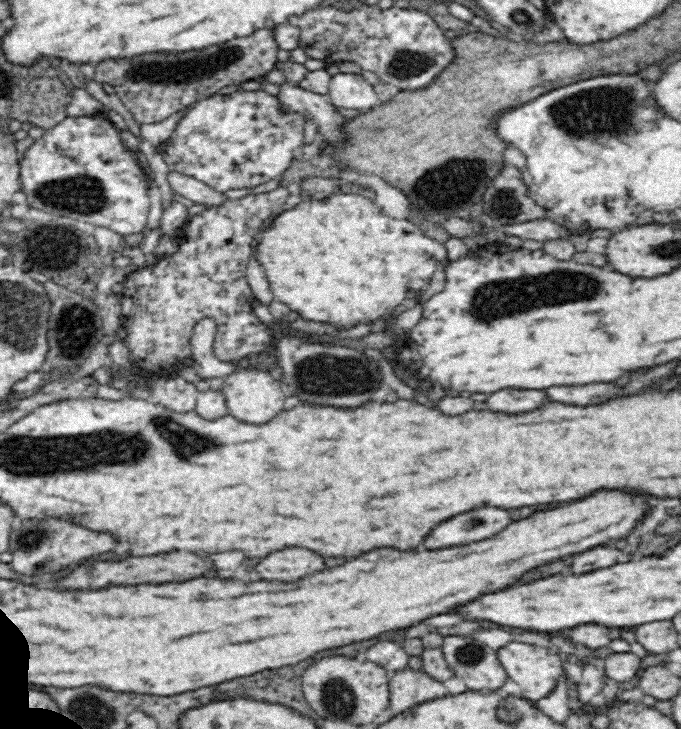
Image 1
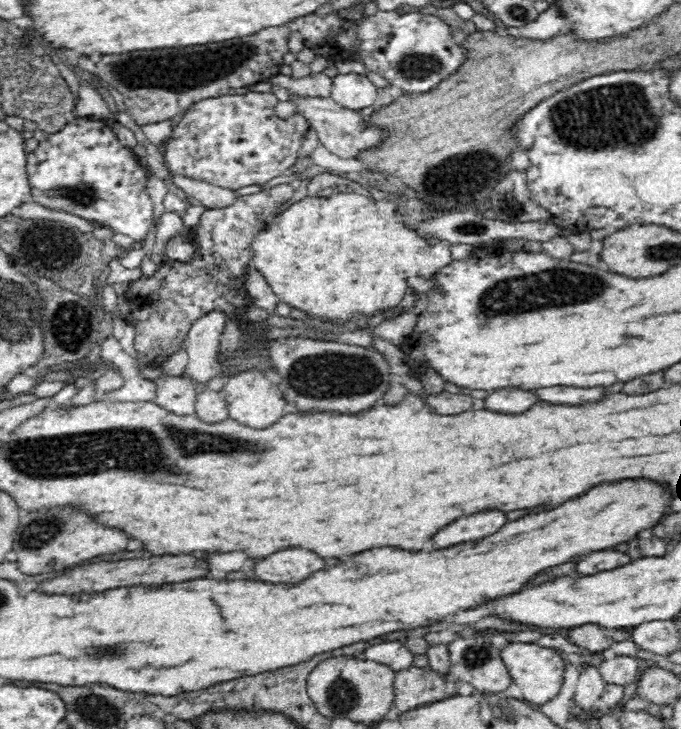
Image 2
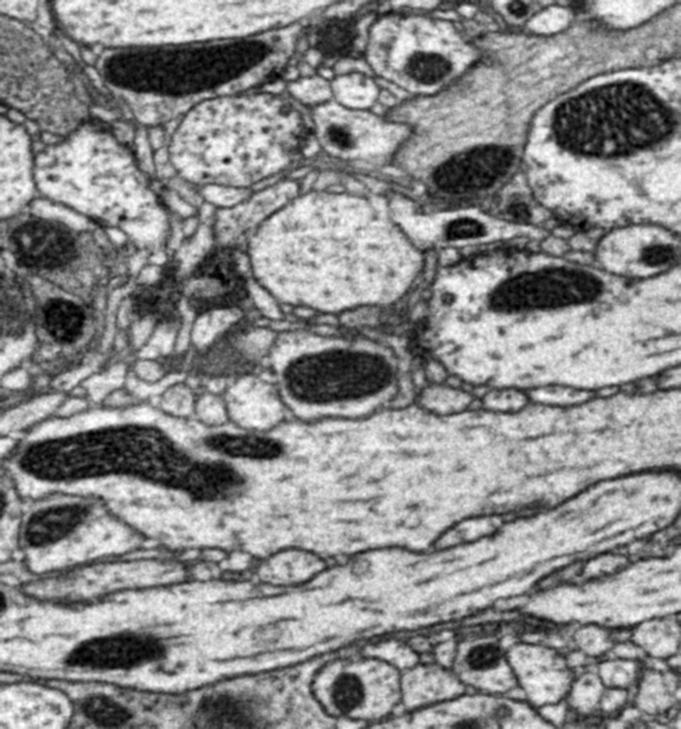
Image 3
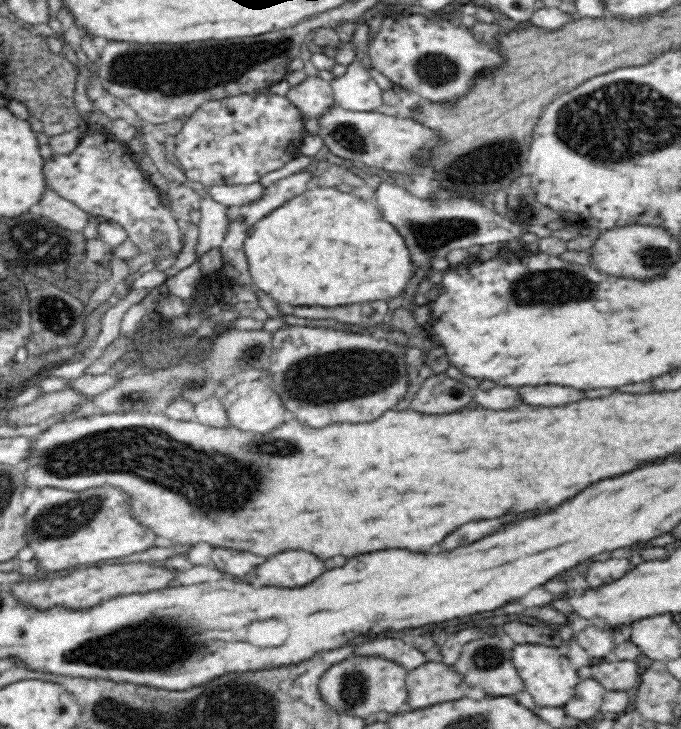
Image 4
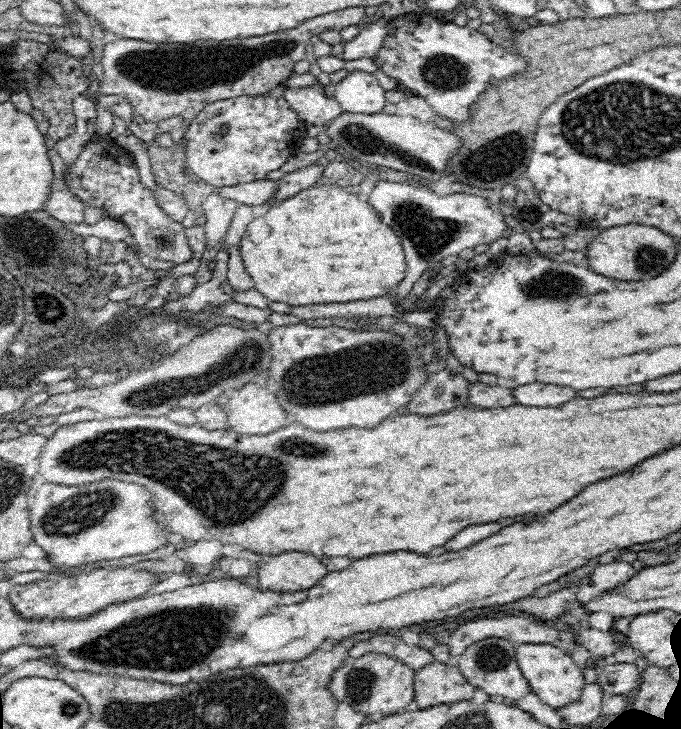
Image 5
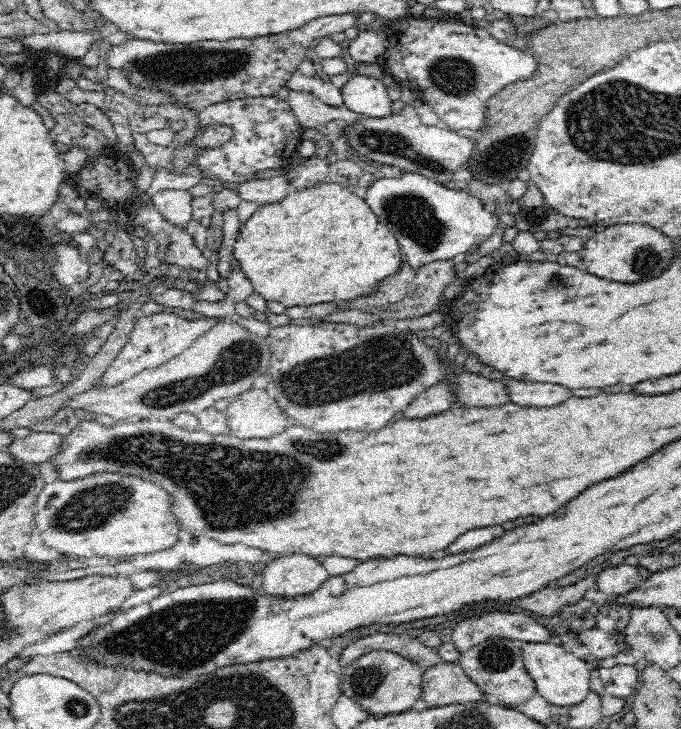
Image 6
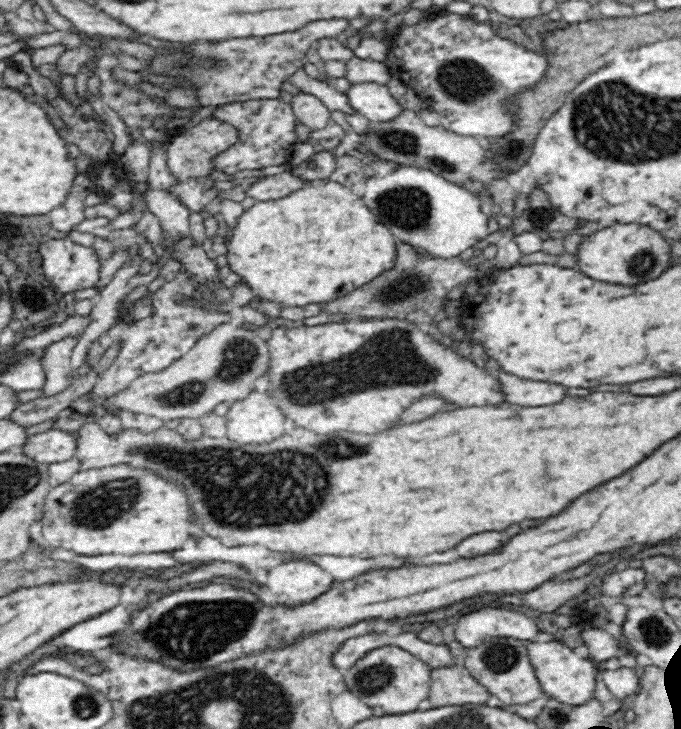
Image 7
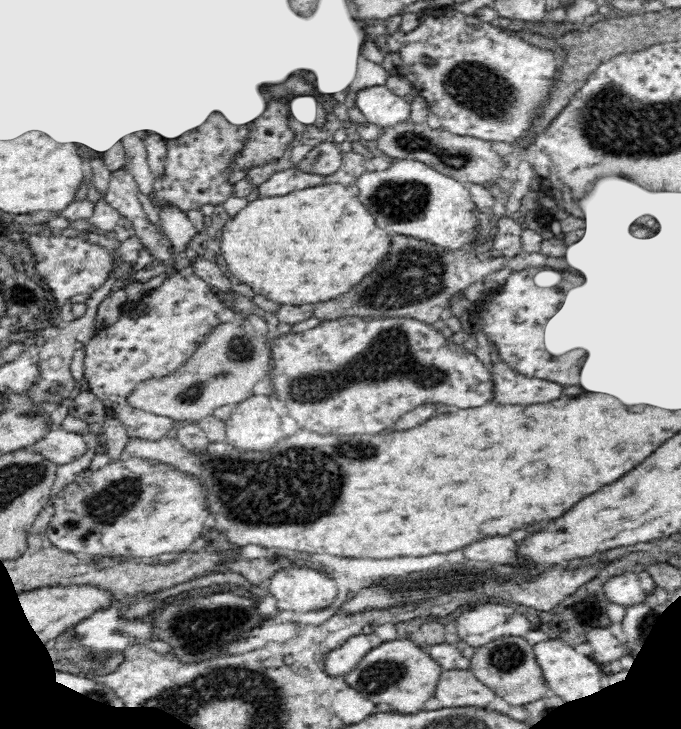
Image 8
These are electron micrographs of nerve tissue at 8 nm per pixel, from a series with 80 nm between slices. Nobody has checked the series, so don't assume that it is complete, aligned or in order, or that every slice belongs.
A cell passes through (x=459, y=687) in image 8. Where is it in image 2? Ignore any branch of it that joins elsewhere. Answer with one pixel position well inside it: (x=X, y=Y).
(x=416, y=686)

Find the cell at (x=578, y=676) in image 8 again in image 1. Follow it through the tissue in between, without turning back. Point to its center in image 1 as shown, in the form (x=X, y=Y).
(x=539, y=671)

